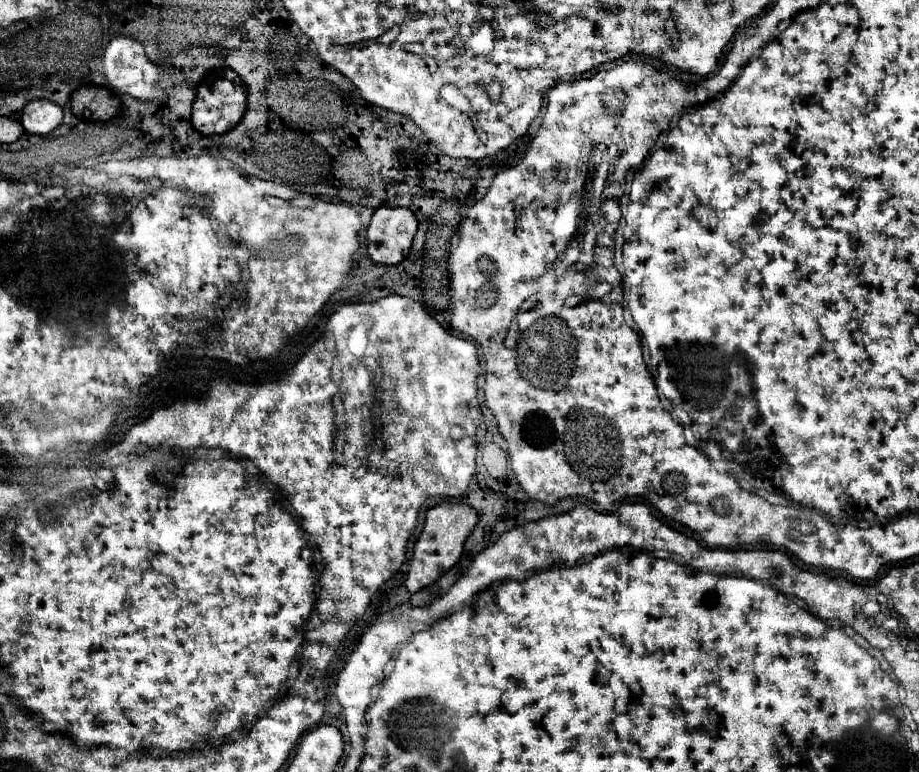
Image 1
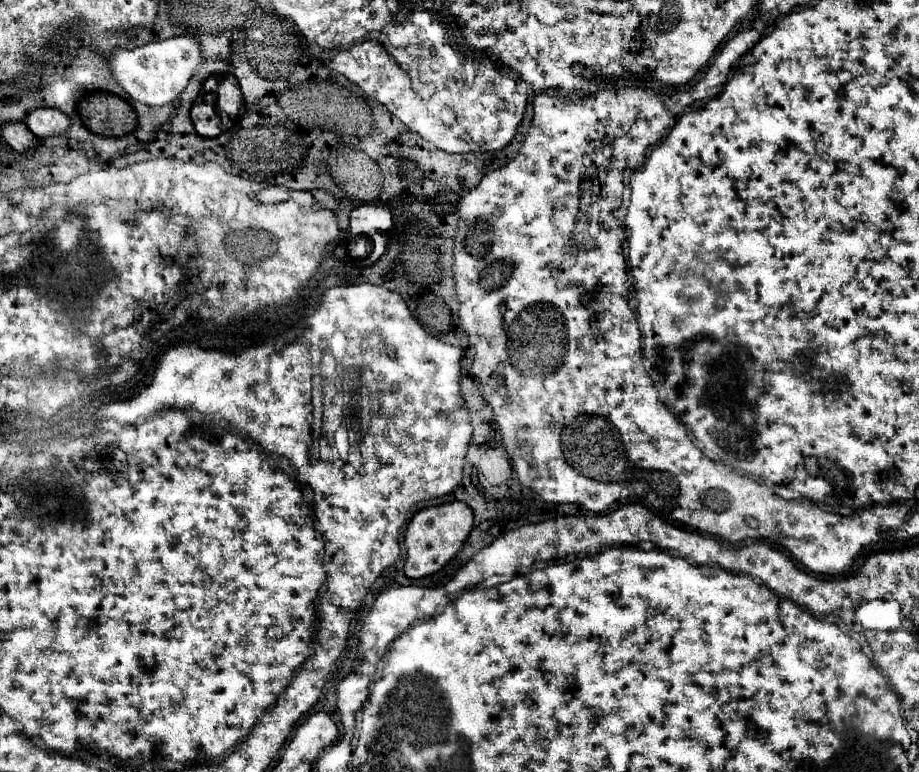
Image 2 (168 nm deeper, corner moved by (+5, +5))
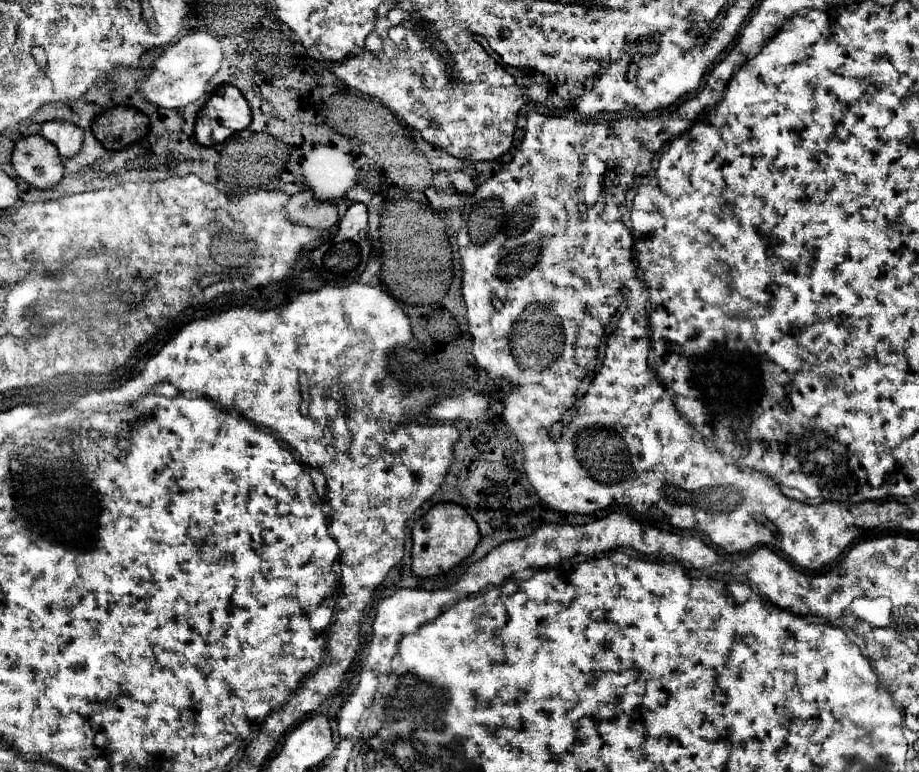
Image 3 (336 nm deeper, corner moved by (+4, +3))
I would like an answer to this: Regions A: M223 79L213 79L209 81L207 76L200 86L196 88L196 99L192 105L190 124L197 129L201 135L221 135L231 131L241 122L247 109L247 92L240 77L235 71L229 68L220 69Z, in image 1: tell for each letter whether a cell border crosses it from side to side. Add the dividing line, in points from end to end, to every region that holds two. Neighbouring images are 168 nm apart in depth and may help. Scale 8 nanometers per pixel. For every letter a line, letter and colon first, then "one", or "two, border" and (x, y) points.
A: one

